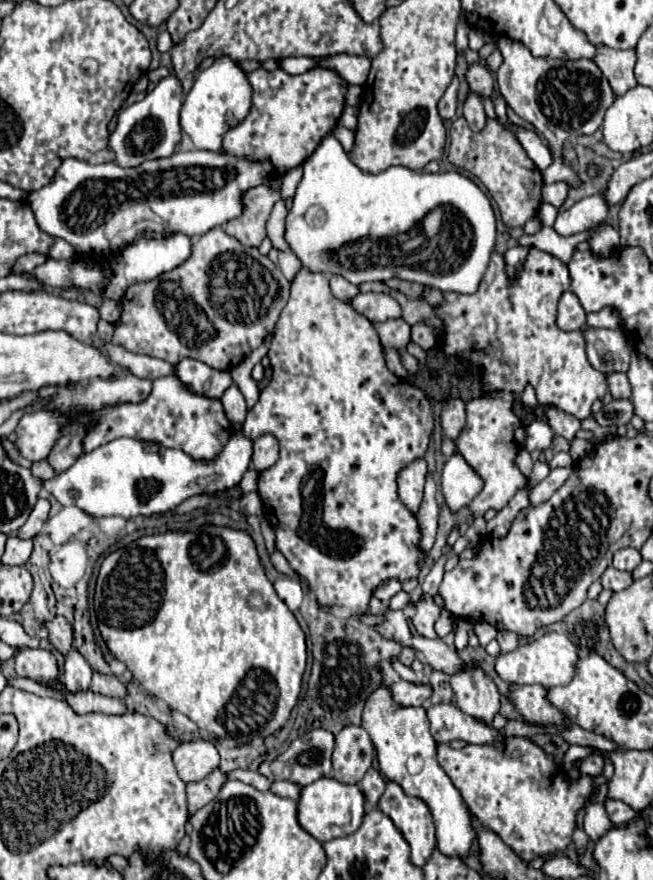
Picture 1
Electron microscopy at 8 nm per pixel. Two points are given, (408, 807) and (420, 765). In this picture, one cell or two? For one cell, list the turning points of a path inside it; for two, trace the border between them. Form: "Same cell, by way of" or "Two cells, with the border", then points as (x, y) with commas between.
Two cells, with the border (386, 781), (396, 782), (407, 796), (421, 798), (427, 804), (436, 828), (437, 849)

